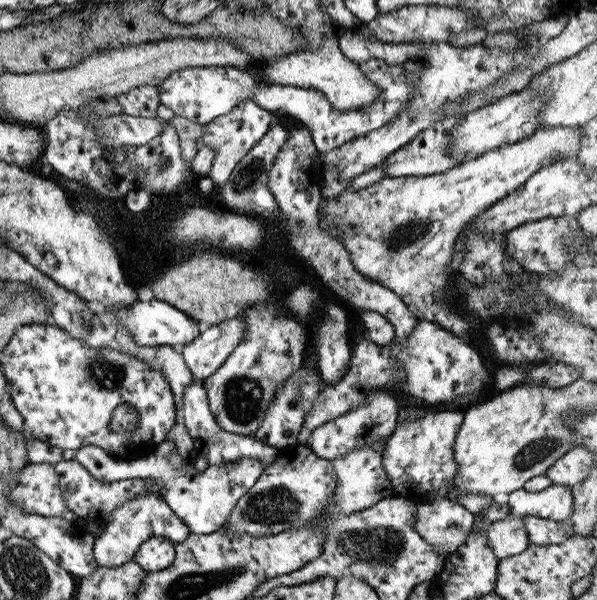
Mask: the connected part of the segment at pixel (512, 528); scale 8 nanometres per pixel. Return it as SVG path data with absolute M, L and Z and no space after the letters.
M521 516L504 518L487 527L487 544L498 560L522 553L529 545L529 539Z

